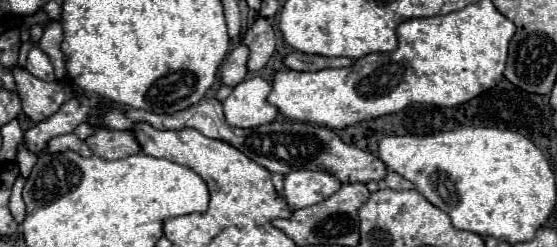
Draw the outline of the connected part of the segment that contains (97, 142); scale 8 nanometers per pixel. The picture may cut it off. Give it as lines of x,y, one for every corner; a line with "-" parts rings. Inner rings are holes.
97,129
91,139
85,141
95,155
103,159
123,159
135,153
141,153
141,145
135,139
133,131
111,131

